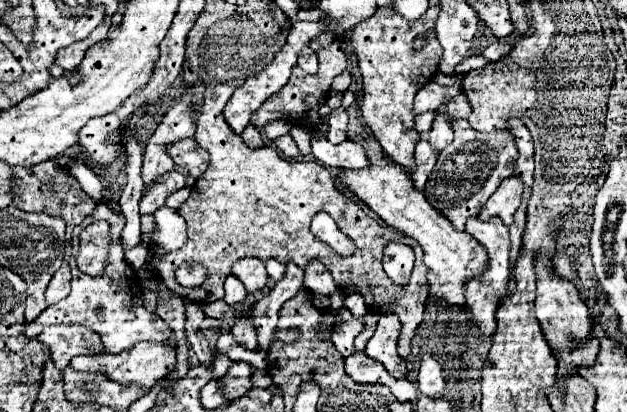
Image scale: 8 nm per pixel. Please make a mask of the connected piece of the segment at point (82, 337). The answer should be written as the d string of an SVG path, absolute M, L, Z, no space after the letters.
M49 326L39 334L39 340L49 346L57 370L65 370L73 356L83 352L101 354L103 344L99 334L85 326Z

